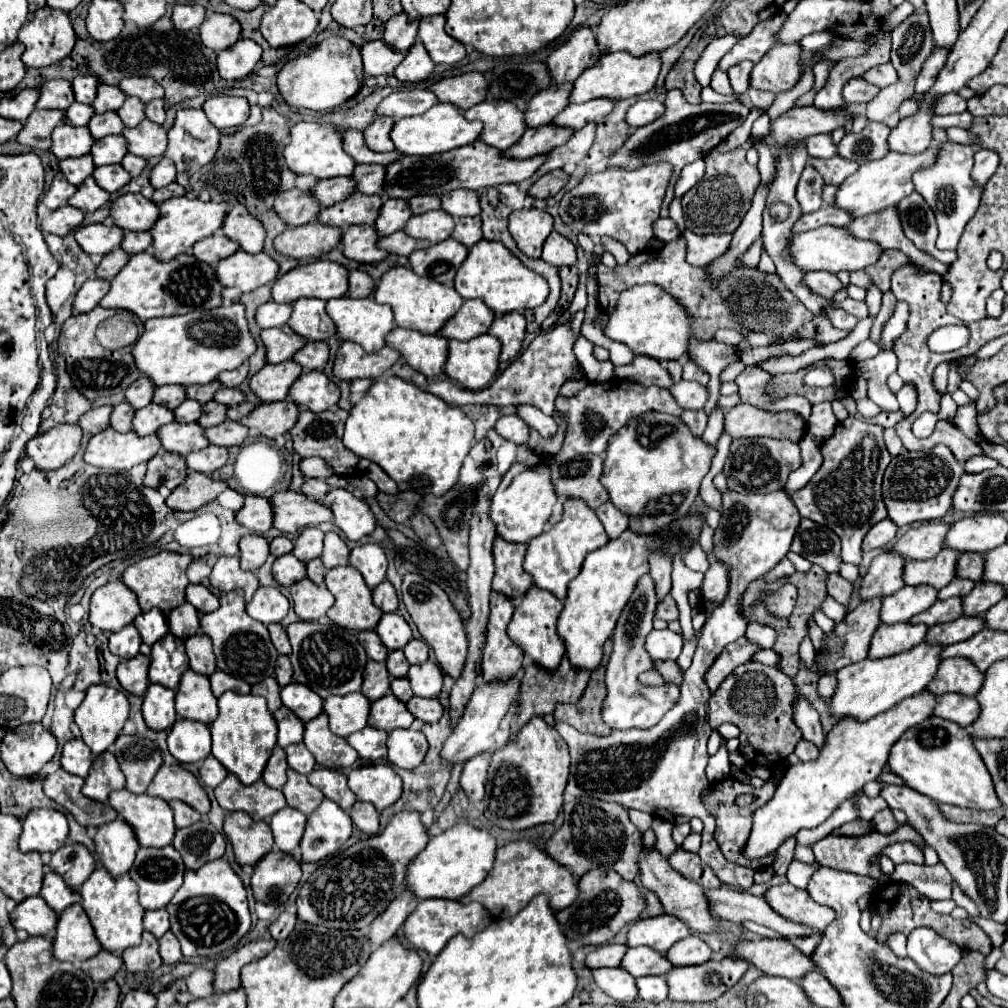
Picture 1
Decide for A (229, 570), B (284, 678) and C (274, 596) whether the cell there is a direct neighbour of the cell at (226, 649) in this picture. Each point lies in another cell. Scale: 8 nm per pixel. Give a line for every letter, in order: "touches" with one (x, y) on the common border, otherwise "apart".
A: touches (237, 589)
B: touches (275, 665)
C: touches (250, 615)

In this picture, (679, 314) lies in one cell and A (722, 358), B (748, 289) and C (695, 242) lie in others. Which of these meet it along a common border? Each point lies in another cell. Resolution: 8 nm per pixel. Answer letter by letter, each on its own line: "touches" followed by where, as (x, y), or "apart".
A: touches (687, 347)
B: touches (668, 295)
C: apart

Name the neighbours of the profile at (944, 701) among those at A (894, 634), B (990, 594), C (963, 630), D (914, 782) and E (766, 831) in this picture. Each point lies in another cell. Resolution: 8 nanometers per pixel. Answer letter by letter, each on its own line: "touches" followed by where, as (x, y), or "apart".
A: apart
B: apart
C: apart
D: touches (956, 723)
E: touches (935, 705)

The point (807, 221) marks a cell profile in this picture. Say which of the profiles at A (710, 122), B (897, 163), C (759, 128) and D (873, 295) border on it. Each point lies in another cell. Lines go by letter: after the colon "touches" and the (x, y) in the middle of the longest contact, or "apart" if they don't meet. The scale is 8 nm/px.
A: apart
B: touches (843, 210)
C: apart
D: apart

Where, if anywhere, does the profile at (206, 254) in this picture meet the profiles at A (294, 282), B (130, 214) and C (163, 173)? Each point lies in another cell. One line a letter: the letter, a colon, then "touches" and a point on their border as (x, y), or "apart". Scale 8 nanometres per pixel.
A: apart
B: apart
C: apart

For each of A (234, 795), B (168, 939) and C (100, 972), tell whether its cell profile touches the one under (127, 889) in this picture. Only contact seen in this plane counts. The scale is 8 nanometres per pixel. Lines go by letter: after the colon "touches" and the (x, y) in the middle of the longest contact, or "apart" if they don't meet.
A: apart
B: apart
C: touches (111, 951)

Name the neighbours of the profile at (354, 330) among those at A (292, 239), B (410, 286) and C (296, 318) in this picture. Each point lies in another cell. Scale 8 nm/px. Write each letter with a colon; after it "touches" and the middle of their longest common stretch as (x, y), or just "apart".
A: apart
B: touches (391, 310)
C: touches (331, 318)

